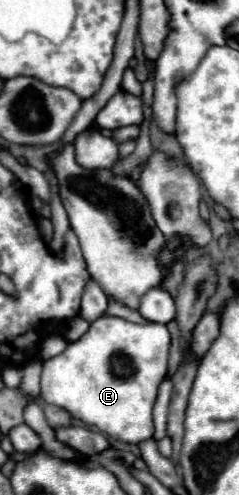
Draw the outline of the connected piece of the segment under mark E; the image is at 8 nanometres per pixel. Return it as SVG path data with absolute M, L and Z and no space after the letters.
M115 316L99 318L85 336L43 364L41 398L65 408L73 418L97 426L117 442L149 440L153 438L151 410L157 388L167 376L169 346L171 334L165 324L133 324Z

